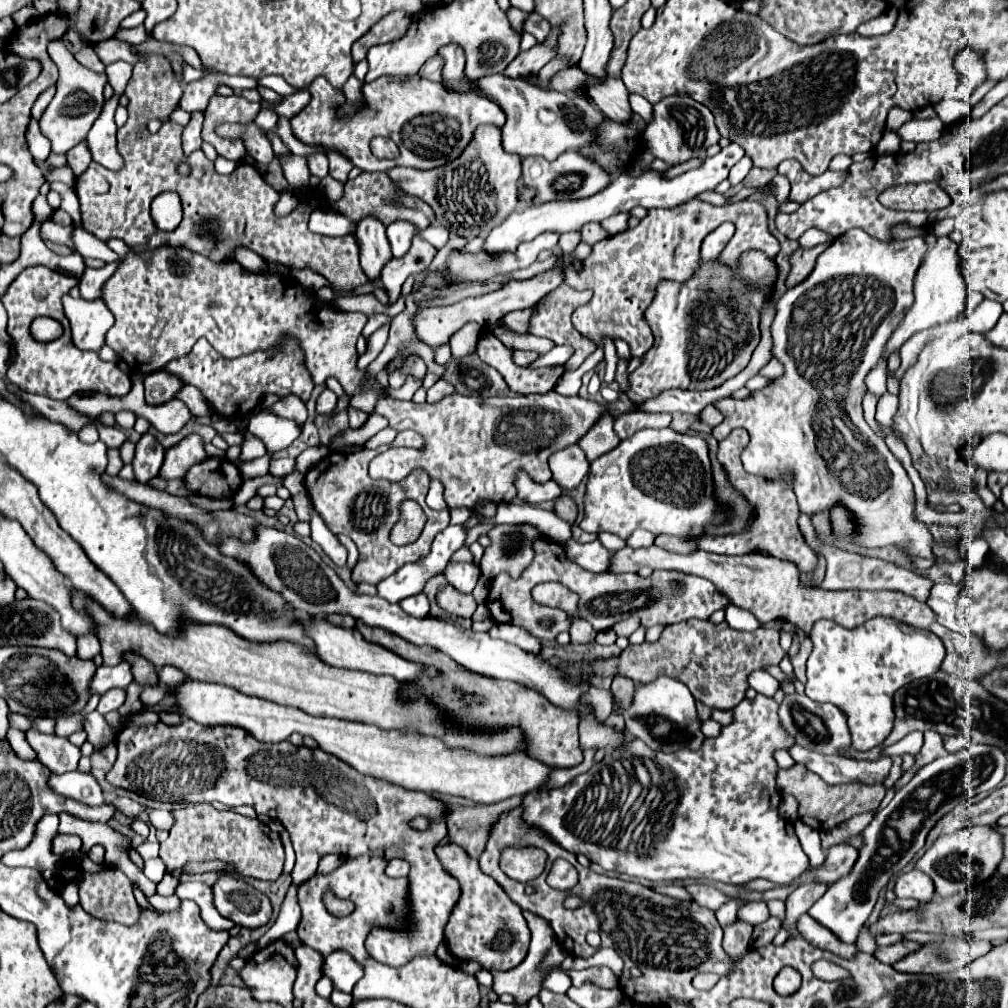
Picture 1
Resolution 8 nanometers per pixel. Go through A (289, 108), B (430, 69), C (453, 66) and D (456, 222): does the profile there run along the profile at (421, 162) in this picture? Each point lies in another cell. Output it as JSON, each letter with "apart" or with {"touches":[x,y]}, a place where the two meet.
{"A":{"touches":[305,105]},"B":{"touches":[430,79]},"C":{"touches":[458,90]},"D":{"touches":[450,160]}}

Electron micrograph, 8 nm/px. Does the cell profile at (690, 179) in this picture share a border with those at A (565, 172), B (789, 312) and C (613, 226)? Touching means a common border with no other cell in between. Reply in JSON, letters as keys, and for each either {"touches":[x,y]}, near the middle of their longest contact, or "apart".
{"A":{"touches":[572,199]},"B":"apart","C":{"touches":[614,214]}}

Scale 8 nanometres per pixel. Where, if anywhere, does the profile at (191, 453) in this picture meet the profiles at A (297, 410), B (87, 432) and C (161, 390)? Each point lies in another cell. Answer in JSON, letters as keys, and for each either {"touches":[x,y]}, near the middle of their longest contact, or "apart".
{"A":"apart","B":"apart","C":"apart"}

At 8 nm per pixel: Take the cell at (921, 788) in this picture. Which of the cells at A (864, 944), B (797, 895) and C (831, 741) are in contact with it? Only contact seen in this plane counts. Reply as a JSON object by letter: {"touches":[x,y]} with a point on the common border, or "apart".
{"A":{"touches":[859,934]},"B":{"touches":[818,900]},"C":"apart"}

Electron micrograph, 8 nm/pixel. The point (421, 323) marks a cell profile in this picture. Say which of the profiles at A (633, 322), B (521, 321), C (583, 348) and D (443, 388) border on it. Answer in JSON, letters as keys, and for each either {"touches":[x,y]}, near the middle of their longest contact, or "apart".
{"A":{"touches":[562,274]},"B":{"touches":[519,308]},"C":{"touches":[550,291]},"D":"apart"}

